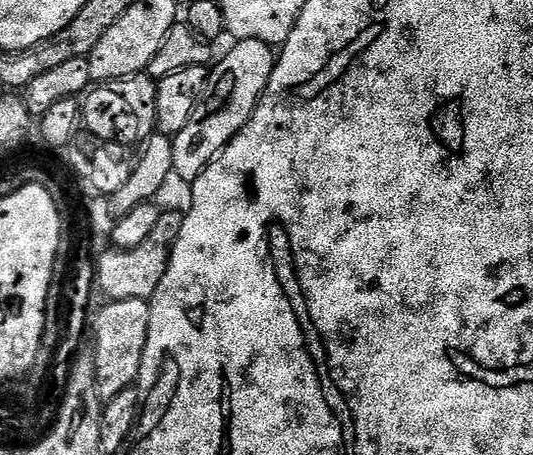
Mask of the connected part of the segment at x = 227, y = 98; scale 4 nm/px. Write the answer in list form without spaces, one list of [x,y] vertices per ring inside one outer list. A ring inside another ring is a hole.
[[[239,40],[233,46],[235,48],[222,61],[219,59],[213,65],[206,94],[192,114],[188,126],[184,126],[184,130],[173,137],[174,176],[177,179],[193,182],[214,161],[231,138],[250,121],[272,78],[276,52],[271,45],[259,40]]]

